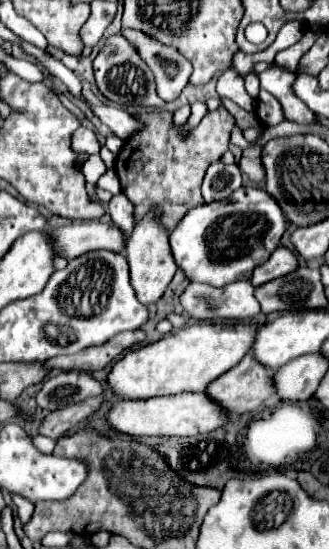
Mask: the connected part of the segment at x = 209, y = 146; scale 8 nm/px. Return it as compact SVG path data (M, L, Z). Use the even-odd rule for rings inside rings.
M130 106L130 113L140 124L140 130L136 130L124 142L116 158L116 174L120 178L122 194L126 194L126 198L134 206L136 224L148 212L156 210L160 212L160 224L170 232L190 208L200 206L204 202L200 194L202 178L206 174L206 168L212 162L218 162L228 150L230 134L236 126L236 120L226 108L220 106L218 110L206 112L198 126L182 134L184 124L174 124L172 112L159 109L147 111Z

